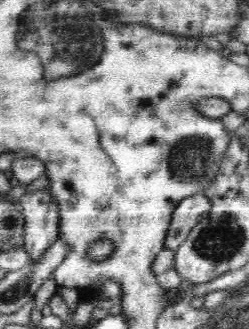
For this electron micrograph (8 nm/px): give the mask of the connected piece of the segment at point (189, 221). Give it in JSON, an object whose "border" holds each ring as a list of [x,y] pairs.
{"border":[[[202,194],[185,197],[184,200],[181,200],[172,212],[171,224],[167,238],[165,238],[164,248],[176,251],[209,211],[209,198],[202,196]]]}

